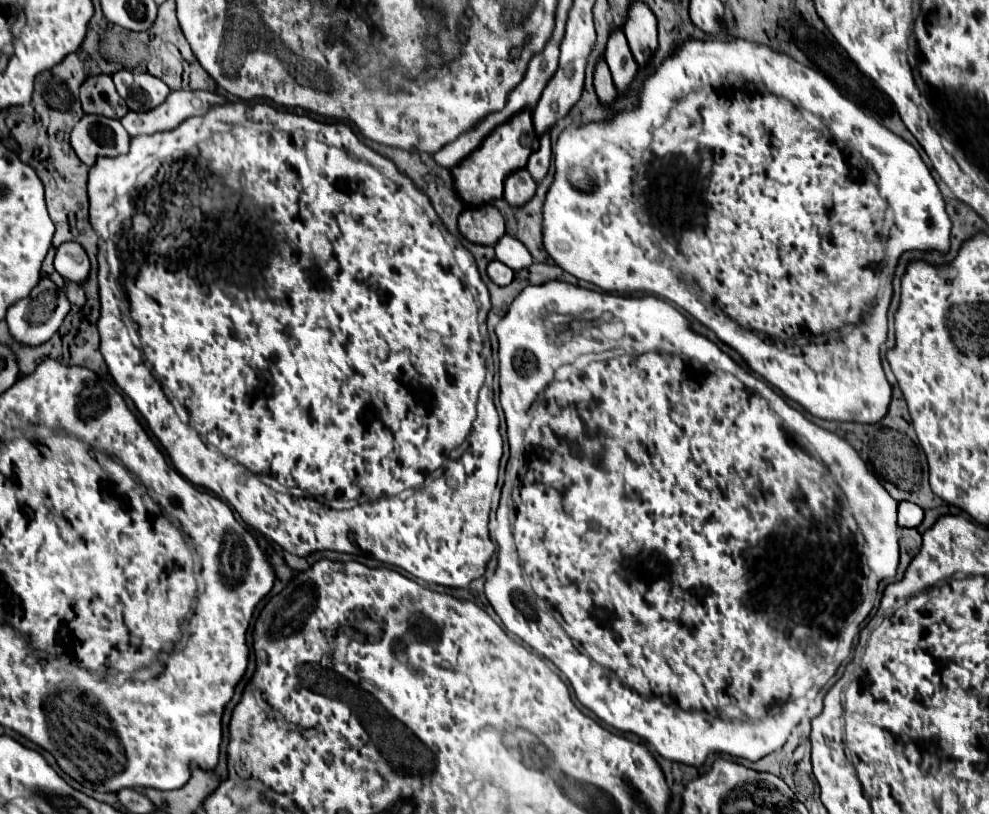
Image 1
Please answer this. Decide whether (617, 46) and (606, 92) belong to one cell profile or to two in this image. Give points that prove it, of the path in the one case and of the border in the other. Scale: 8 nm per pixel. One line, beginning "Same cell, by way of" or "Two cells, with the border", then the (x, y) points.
Two cells, with the border (604, 59), (607, 63), (607, 66), (609, 67), (609, 70), (611, 71), (611, 76), (613, 82), (615, 83), (615, 86), (617, 87), (619, 96)

